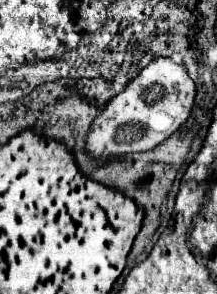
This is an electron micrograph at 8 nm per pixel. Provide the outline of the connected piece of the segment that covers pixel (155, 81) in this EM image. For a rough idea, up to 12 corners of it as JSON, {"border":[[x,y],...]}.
{"border":[[153,59],[93,119],[93,159],[153,149],[189,119],[195,83]]}

